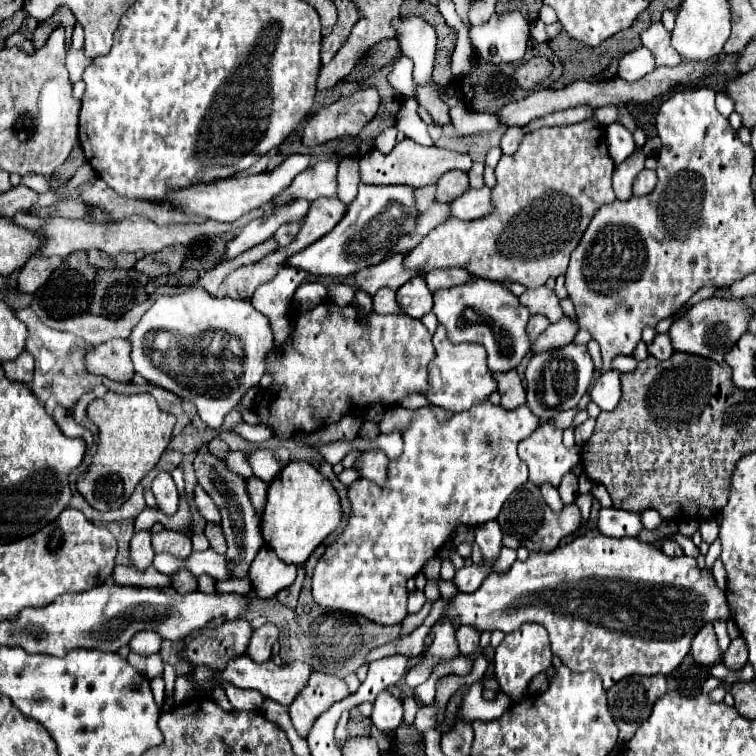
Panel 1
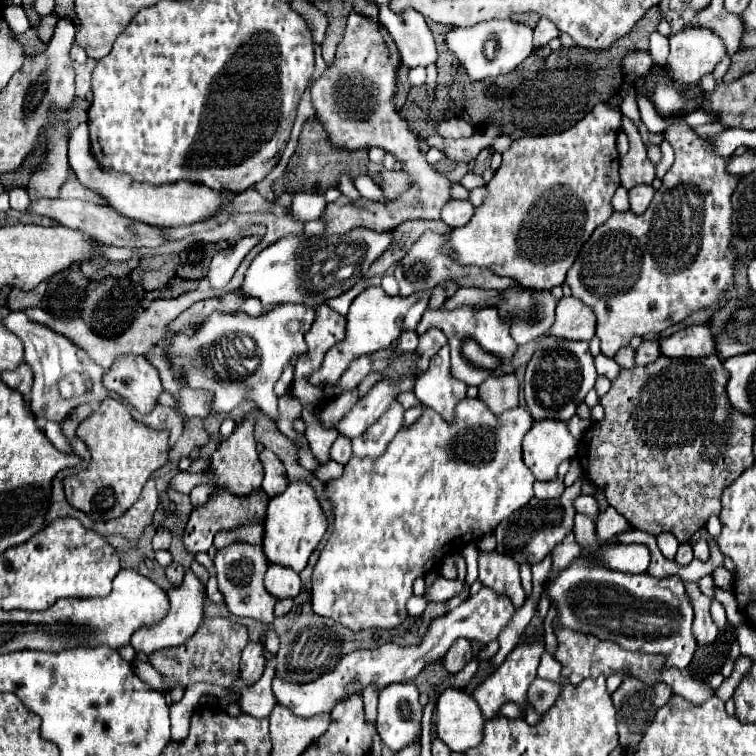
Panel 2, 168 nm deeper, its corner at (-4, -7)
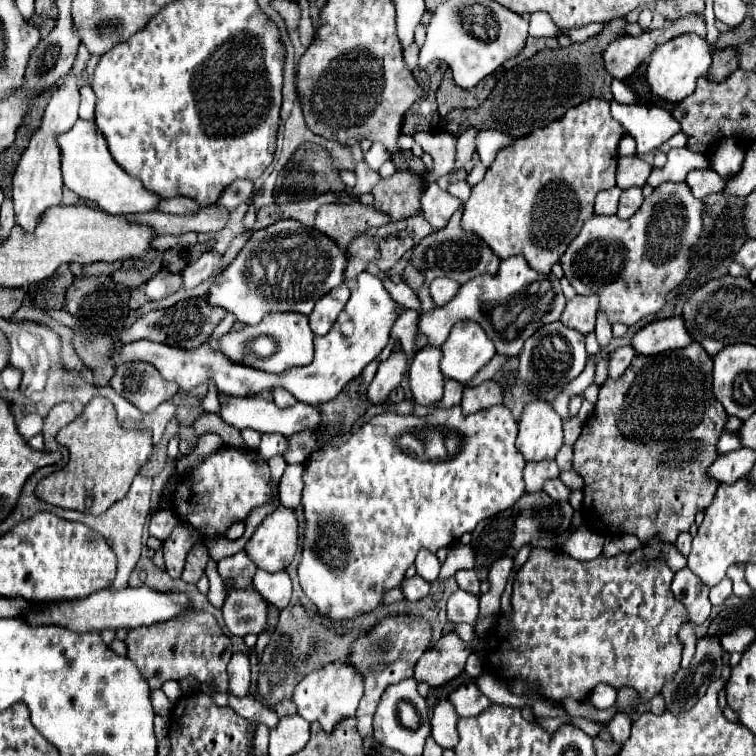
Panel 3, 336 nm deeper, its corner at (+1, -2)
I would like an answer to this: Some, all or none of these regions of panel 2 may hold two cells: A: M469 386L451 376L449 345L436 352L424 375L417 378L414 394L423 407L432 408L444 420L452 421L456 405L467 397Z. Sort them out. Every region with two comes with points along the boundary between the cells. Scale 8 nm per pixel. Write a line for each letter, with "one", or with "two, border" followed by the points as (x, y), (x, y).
A: one

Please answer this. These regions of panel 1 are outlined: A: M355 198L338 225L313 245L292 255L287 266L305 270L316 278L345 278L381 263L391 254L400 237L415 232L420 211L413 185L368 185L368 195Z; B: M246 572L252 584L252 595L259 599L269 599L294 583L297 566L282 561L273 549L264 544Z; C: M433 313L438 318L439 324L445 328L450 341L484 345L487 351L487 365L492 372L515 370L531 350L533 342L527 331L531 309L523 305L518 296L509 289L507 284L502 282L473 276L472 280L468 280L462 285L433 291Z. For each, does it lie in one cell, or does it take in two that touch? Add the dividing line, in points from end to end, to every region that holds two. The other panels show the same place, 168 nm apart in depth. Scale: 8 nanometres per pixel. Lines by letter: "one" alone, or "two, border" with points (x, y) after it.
A: one
B: one
C: one

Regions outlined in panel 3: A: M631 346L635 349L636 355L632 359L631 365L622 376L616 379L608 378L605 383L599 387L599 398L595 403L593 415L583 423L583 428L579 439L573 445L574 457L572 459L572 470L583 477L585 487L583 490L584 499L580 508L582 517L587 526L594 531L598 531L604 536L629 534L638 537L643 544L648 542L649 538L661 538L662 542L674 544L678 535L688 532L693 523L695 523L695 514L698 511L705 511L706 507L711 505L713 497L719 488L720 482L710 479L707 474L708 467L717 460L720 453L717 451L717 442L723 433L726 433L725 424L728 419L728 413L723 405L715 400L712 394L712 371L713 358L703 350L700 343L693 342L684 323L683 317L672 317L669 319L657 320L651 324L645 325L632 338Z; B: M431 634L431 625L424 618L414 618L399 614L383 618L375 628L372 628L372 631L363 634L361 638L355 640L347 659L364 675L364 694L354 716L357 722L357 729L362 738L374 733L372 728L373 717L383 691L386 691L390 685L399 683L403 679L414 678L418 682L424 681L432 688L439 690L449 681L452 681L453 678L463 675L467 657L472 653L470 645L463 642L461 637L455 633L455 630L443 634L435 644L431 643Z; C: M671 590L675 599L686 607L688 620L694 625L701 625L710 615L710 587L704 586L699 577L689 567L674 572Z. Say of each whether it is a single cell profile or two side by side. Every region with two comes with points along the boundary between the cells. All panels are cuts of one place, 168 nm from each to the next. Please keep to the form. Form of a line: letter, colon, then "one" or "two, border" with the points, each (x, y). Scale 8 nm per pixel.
A: two, border (692, 342), (684, 347), (665, 350), (657, 354), (638, 355)
B: two, border (432, 644), (416, 661), (413, 670), (414, 677)
C: one

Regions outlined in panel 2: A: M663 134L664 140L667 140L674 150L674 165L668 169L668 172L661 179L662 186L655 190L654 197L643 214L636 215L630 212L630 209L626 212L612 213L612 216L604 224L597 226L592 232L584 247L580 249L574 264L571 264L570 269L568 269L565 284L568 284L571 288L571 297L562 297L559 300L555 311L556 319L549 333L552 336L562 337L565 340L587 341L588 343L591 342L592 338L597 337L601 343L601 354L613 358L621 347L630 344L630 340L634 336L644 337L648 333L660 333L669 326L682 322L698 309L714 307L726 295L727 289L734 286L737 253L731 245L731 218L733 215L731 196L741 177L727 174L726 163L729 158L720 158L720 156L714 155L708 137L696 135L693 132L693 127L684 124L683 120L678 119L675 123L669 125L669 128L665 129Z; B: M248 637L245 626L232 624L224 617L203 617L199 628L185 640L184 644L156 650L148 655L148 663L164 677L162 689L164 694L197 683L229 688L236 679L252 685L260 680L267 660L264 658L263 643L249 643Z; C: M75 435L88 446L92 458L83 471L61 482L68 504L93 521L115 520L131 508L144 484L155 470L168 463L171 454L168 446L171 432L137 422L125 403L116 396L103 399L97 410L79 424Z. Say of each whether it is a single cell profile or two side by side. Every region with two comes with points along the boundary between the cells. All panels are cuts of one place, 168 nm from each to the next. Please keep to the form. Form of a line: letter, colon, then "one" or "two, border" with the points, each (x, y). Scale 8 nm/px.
A: two, border (571, 297), (579, 299), (592, 310), (596, 318), (595, 336)
B: two, border (249, 643), (241, 651), (238, 664), (239, 678)
C: one

